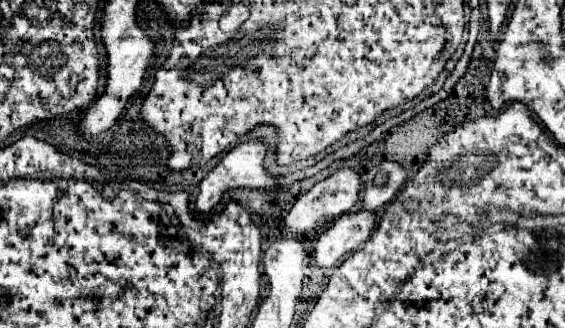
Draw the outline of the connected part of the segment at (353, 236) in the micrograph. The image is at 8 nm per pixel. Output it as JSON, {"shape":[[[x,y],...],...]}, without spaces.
{"shape":[[[358,210],[340,216],[316,244],[316,264],[322,268],[338,264],[346,254],[358,250],[376,228],[378,214],[374,210]]]}

